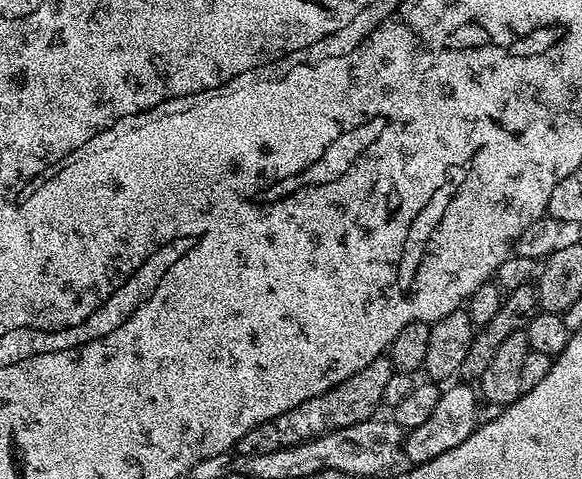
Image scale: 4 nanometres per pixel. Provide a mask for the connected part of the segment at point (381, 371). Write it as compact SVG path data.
M381 356L370 360L370 364L362 368L362 372L354 372L354 376L342 380L342 384L314 396L308 402L290 408L290 412L282 412L282 416L250 428L250 432L246 432L246 436L242 436L238 444L239 453L278 452L285 446L299 446L302 442L313 441L330 430L341 430L350 424L369 421L375 415L372 413L384 402L386 383L393 372L391 357Z

